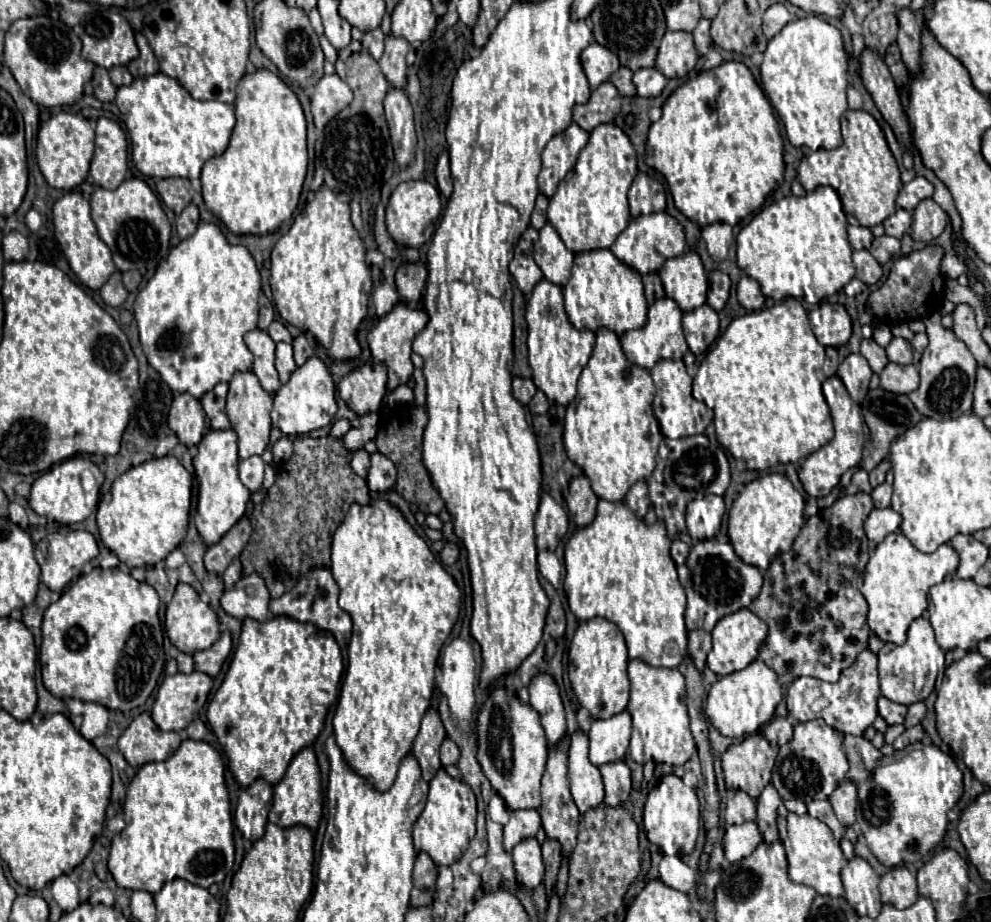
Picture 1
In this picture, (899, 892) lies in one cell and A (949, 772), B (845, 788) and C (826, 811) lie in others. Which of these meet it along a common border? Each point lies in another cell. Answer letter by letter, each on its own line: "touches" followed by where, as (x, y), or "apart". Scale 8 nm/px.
A: touches (897, 865)
B: apart
C: apart

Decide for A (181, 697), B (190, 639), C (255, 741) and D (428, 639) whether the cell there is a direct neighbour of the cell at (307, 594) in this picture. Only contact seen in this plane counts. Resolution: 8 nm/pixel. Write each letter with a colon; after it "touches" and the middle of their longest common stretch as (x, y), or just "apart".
A: apart
B: apart
C: touches (311, 623)
D: touches (341, 607)

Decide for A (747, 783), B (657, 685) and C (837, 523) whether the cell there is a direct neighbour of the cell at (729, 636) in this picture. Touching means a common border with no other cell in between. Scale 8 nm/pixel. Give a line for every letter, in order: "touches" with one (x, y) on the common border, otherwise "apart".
A: apart
B: apart
C: touches (767, 629)

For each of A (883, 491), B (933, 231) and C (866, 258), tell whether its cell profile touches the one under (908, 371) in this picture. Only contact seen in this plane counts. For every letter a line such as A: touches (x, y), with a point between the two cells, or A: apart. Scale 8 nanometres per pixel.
A: apart
B: apart
C: apart

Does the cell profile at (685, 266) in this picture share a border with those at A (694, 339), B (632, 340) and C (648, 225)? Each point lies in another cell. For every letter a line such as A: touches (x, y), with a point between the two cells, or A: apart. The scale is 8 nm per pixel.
A: touches (695, 307)
B: touches (675, 301)
C: touches (671, 257)

